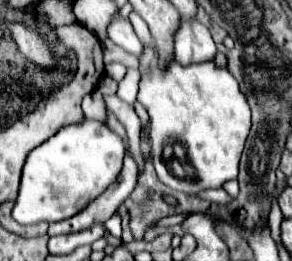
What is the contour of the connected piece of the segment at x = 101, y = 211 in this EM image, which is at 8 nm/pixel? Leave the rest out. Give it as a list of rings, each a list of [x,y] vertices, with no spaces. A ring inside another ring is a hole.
[[[129,150],[129,154],[125,156],[125,166],[119,174],[119,180],[115,184],[111,184],[99,198],[95,198],[87,206],[87,210],[83,210],[79,216],[73,216],[59,224],[49,224],[49,236],[81,232],[81,230],[93,226],[95,222],[109,220],[115,214],[115,210],[119,208],[119,204],[133,192],[137,180],[139,180],[139,166]]]

